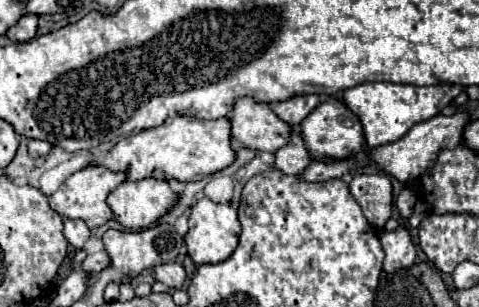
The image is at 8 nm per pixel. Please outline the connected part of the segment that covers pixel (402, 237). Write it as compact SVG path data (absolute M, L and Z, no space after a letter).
M397 226L395 230L385 230L381 234L381 244L385 250L385 260L383 260L385 272L395 272L399 268L407 268L417 258L415 244L405 226Z

